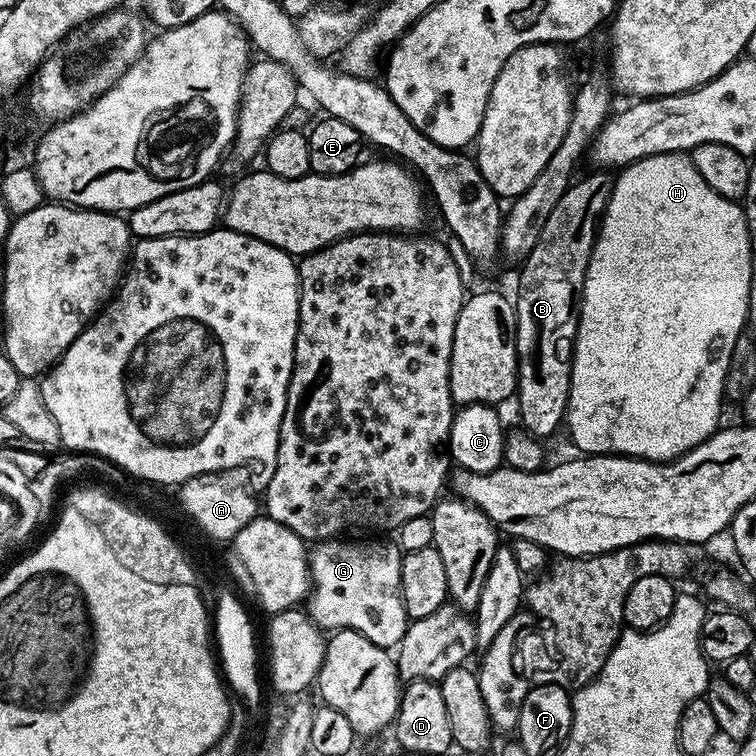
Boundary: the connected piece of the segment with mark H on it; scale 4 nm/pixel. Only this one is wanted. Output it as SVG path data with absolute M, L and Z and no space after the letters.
M671 152L670 154L658 154L645 160L635 160L629 164L615 177L612 186L612 197L608 200L608 209L604 211L604 219L601 220L596 238L596 245L592 247L592 257L588 263L588 269L584 275L584 292L580 296L580 321L576 327L576 345L572 347L572 381L568 391L568 411L566 413L566 429L572 435L572 440L576 443L577 453L580 454L611 454L613 456L635 456L638 460L655 460L663 462L665 460L675 460L677 456L688 452L694 446L698 446L704 440L707 440L713 432L717 431L716 424L716 395L719 397L723 393L723 382L726 378L727 368L730 366L730 354L734 350L736 340L746 328L746 309L748 306L747 295L742 294L732 284L747 286L750 282L750 238L748 237L748 223L744 217L743 207L737 201L722 198L710 186L706 186L706 178L698 174L696 167L692 165L691 159L687 155Z

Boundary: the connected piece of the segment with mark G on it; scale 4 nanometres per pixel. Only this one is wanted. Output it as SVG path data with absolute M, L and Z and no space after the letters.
M384 538L322 540L309 551L308 566L311 592L306 599L306 611L319 628L349 628L363 636L373 637L379 648L392 650L399 645L410 623L402 598L399 544L387 544Z

